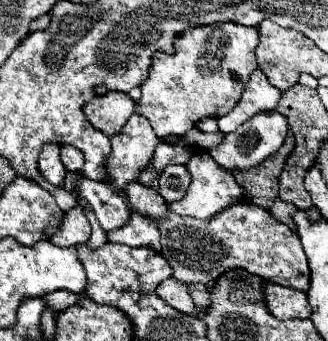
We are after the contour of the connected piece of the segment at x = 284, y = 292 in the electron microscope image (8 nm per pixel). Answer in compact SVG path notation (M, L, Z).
M276 283L262 285L264 301L268 311L278 319L310 319L312 307L308 303L306 293L296 291L292 287L280 287Z

